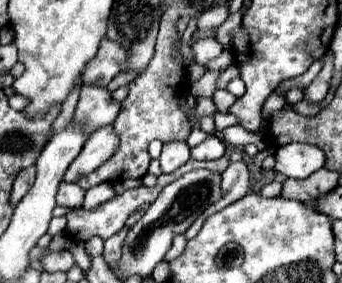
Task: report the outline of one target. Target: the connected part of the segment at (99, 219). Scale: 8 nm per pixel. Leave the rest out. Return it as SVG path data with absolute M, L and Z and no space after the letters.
M216 130L214 134L216 134L216 136L218 136L224 144L226 144L226 154L224 154L220 160L214 160L214 162L196 162L196 160L188 160L184 166L180 166L180 168L178 168L178 170L174 170L172 174L162 174L162 176L158 176L158 184L156 184L154 188L138 186L138 188L134 188L134 190L126 190L124 194L118 194L114 200L110 200L110 202L106 202L106 204L100 204L100 206L92 208L92 210L84 210L84 208L74 208L74 210L70 210L70 212L66 214L66 220L68 220L68 224L66 224L66 232L70 234L70 238L72 238L72 240L76 240L76 242L88 242L88 240L90 240L90 238L94 238L94 236L100 236L102 240L106 240L106 238L114 236L116 232L120 232L120 230L122 230L122 226L124 226L126 218L128 218L132 212L136 212L140 204L154 202L154 200L156 200L156 196L162 192L162 188L164 188L166 184L170 184L170 182L178 180L178 176L184 176L184 174L186 174L186 172L190 172L190 170L206 168L206 170L210 170L210 172L214 172L214 174L222 174L222 172L226 170L228 162L230 162L232 146L224 140L224 136L222 136L222 132L220 132L220 130Z

